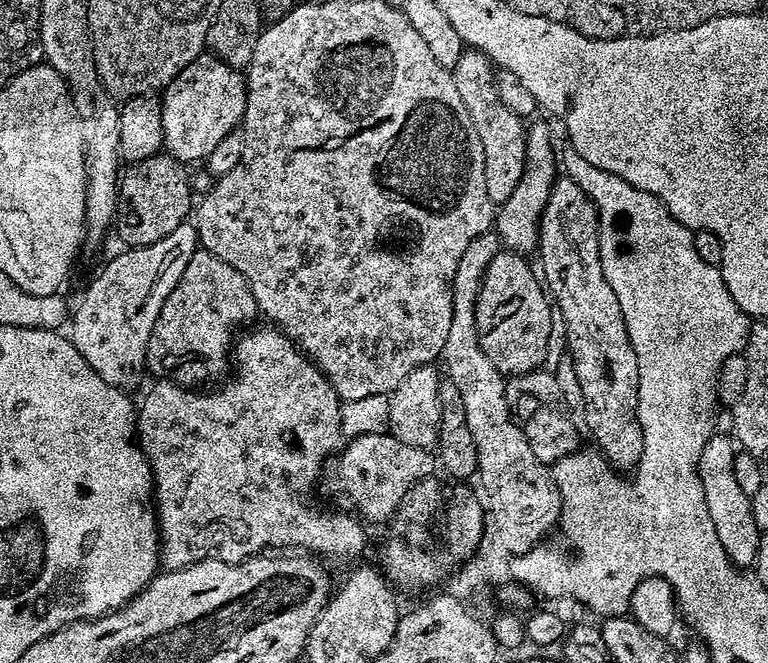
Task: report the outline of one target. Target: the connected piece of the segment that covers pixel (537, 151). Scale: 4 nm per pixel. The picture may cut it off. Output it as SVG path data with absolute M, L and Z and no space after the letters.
M529 123L526 128L528 137L526 138L526 162L524 163L524 173L522 182L518 182L518 190L510 194L510 198L505 204L499 205L494 216L494 231L500 236L500 243L505 249L521 254L535 253L540 242L541 220L547 210L548 200L551 198L552 186L558 179L558 148L552 145L552 132L544 124Z

